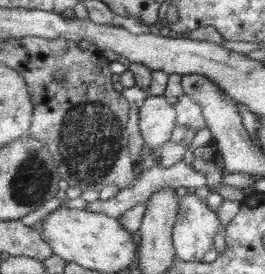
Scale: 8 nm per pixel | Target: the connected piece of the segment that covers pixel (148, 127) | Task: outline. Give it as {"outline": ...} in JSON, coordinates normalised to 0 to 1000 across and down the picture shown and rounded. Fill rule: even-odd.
{"outline":[[[555,350],[525,391],[525,474],[543,526],[589,544],[634,522],[664,460],[657,391],[619,350]]]}

